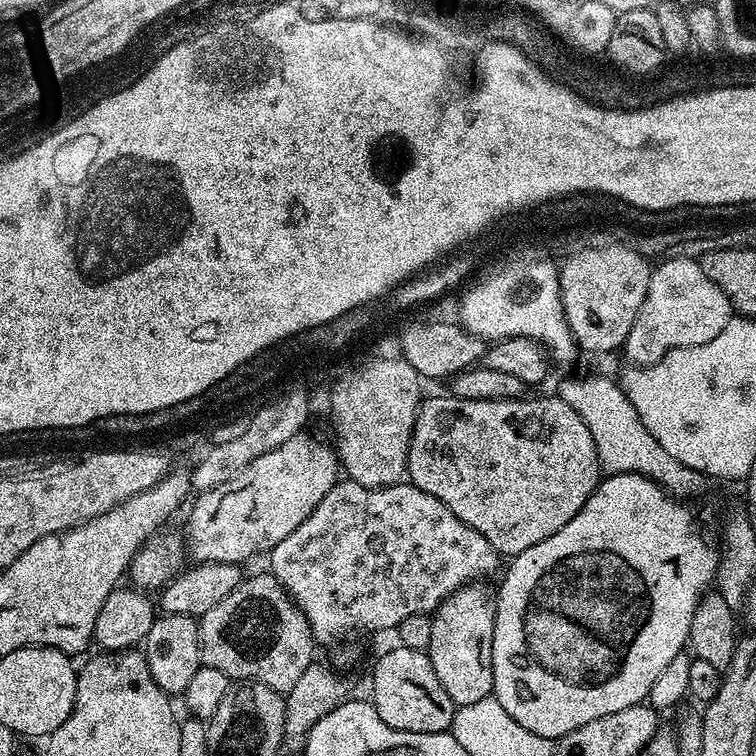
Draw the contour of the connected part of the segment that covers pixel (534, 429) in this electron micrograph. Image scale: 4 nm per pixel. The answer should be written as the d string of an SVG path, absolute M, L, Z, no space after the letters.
M451 394L427 398L416 411L408 450L406 476L411 484L438 498L505 558L558 534L586 506L602 479L594 439L582 418L556 394L530 396L518 400L463 400Z

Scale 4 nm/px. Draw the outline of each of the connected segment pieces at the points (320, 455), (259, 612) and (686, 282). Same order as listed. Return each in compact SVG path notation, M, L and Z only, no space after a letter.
M301 434L290 438L290 442L282 442L282 446L278 446L278 450L270 450L270 454L262 454L262 458L254 458L254 462L250 462L250 466L246 466L238 474L234 474L234 478L230 478L226 482L222 482L218 486L214 486L209 492L199 493L191 501L192 509L188 512L188 538L186 536L186 548L190 553L191 559L196 562L222 562L223 564L239 564L243 565L244 560L248 560L251 556L260 556L271 553L274 546L278 546L278 542L282 542L282 538L286 538L286 534L294 534L294 530L298 530L298 526L302 526L302 522L306 522L306 518L310 518L310 514L314 514L314 510L318 506L318 502L322 502L322 498L326 498L326 494L338 482L336 476L336 468L338 472L337 453L327 448L320 440L315 440L309 434Z
M252 576L241 579L240 584L218 606L210 606L206 614L199 617L200 662L203 667L222 670L232 682L255 682L273 688L275 692L286 694L298 678L314 662L312 656L312 631L302 614L302 610L288 596L288 591L276 581L275 576Z
M691 258L655 265L638 318L634 318L634 326L630 326L630 334L622 345L629 365L657 364L672 348L702 346L722 334L733 318L734 309L728 295L704 277L703 270Z

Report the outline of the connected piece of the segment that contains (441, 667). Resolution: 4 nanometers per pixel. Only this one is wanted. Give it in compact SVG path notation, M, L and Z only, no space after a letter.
M469 582L454 590L454 594L446 597L431 613L430 646L426 651L434 666L434 674L438 674L438 682L442 682L442 690L450 694L457 706L470 706L470 702L482 702L482 698L492 695L496 602L493 593L488 593L482 585Z

